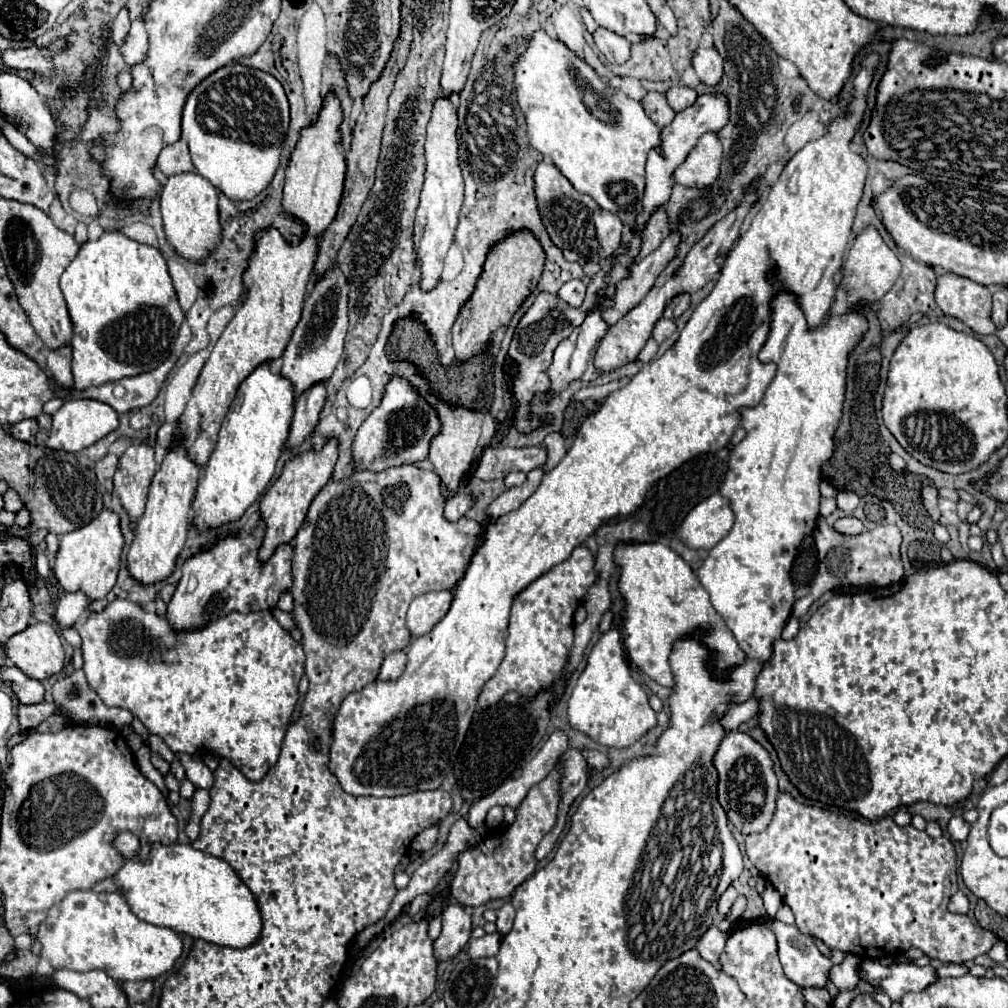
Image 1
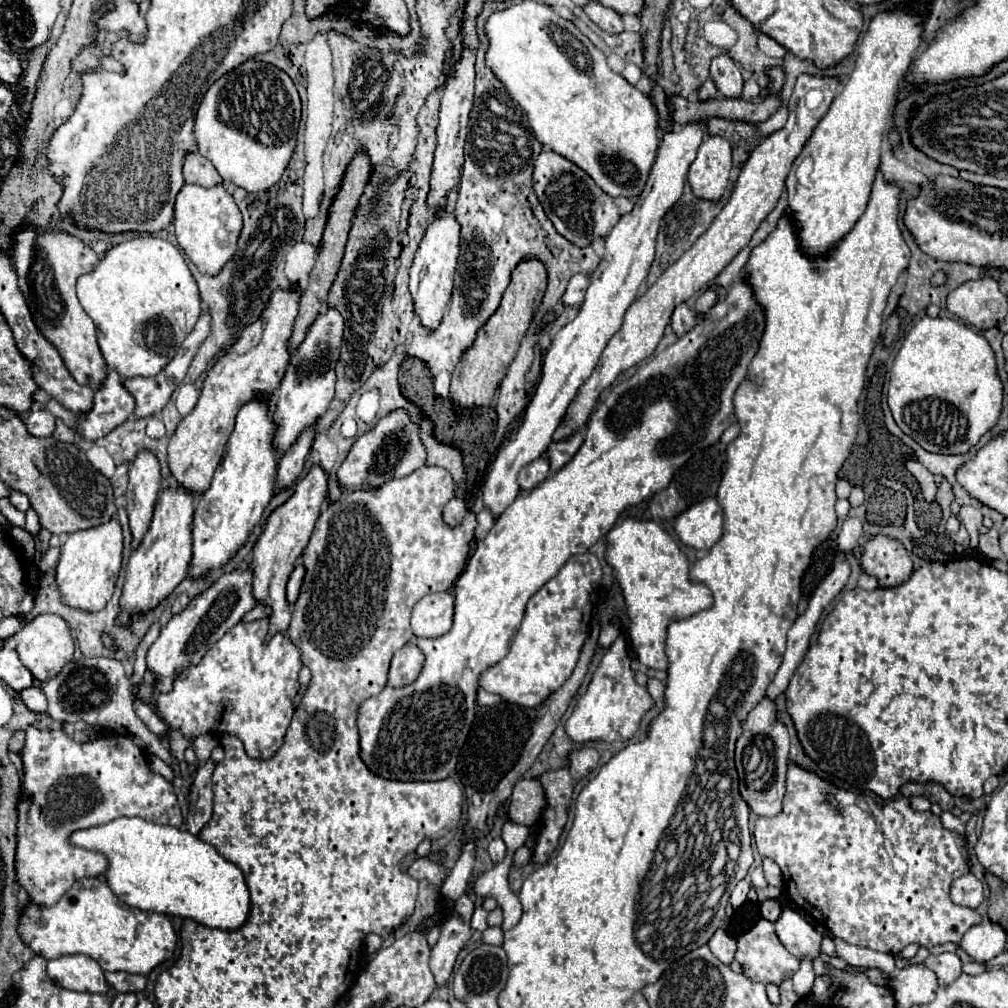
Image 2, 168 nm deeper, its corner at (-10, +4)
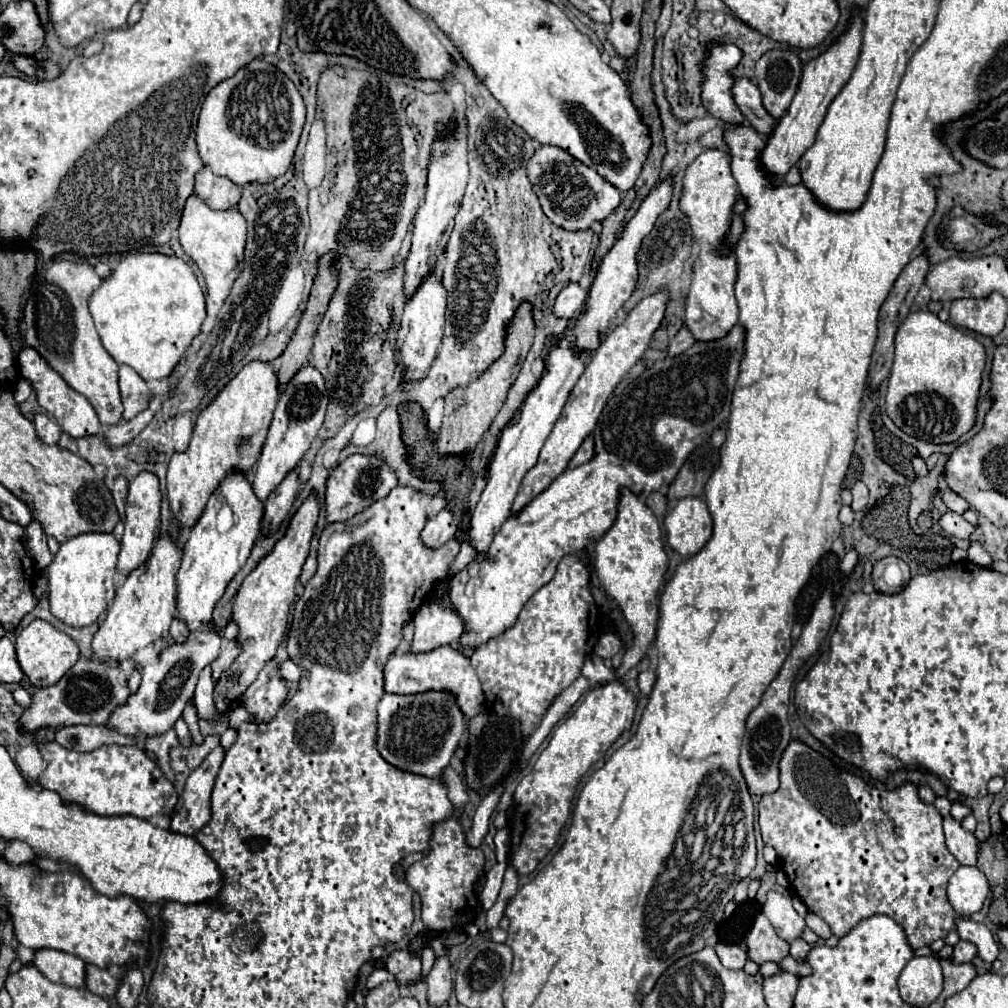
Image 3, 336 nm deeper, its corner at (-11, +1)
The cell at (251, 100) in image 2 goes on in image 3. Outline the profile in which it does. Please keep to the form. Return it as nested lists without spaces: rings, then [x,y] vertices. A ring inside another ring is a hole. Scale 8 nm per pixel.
[[[253,59],[249,65],[241,67],[233,77],[221,81],[209,91],[197,121],[199,157],[203,159],[205,165],[211,167],[215,175],[223,175],[239,187],[257,181],[271,183],[277,177],[285,175],[285,171],[289,169],[303,123],[305,123],[305,105],[291,79],[277,67],[265,63],[263,59]]]

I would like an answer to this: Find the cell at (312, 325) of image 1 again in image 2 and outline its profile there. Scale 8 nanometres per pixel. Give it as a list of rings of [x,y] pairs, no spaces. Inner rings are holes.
[[[328,308],[328,312],[324,316],[316,318],[316,322],[308,330],[306,340],[300,344],[296,354],[290,358],[282,384],[276,392],[278,402],[272,412],[272,420],[276,424],[272,442],[274,442],[274,448],[278,454],[284,454],[298,440],[298,436],[308,426],[316,424],[316,420],[328,410],[328,404],[334,396],[334,384],[336,384],[334,366],[340,356],[342,330],[344,330],[344,318],[340,316],[338,310]]]

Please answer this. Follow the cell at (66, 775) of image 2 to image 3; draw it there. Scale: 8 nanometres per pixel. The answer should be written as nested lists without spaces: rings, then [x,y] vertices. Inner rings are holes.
[[[47,741],[37,745],[37,749],[47,761],[47,769],[39,775],[39,785],[55,791],[65,803],[77,803],[101,817],[133,815],[151,819],[155,815],[171,815],[175,809],[177,793],[173,783],[139,747],[107,745],[91,753],[79,753],[61,747],[57,741]]]

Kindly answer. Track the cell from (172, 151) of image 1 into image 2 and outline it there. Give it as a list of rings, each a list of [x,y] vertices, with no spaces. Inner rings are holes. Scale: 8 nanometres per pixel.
[[[198,152],[186,156],[184,180],[188,184],[200,184],[204,188],[212,188],[216,184],[222,184],[222,178],[216,172],[216,168],[212,166],[212,162],[208,158],[204,158],[202,154],[198,154]]]

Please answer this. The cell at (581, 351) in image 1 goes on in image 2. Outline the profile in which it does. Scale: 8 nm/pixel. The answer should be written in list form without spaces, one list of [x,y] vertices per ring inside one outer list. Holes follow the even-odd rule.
[[[692,122],[680,128],[678,134],[664,134],[662,144],[658,148],[656,162],[650,170],[648,182],[644,186],[644,192],[638,196],[632,212],[624,214],[620,222],[612,228],[610,236],[606,238],[606,250],[604,258],[590,276],[590,286],[586,290],[586,300],[580,306],[578,316],[568,322],[560,332],[552,338],[552,346],[544,356],[542,364],[542,376],[536,386],[536,392],[526,406],[524,418],[514,434],[514,440],[506,442],[496,460],[490,466],[490,472],[484,482],[484,506],[498,518],[520,494],[520,486],[516,482],[518,472],[522,466],[530,464],[532,460],[540,458],[548,444],[552,442],[552,434],[558,428],[560,420],[566,414],[568,404],[576,396],[578,388],[588,380],[592,370],[598,364],[598,358],[608,344],[608,340],[620,330],[624,312],[632,304],[632,300],[638,294],[640,284],[646,280],[648,268],[654,260],[654,242],[660,228],[660,220],[672,208],[672,204],[680,198],[686,172],[690,164],[696,158],[698,146],[702,144],[702,136],[706,132],[706,124]]]

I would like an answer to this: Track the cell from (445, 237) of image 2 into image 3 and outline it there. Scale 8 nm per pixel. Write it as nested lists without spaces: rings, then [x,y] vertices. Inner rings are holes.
[[[429,271],[421,279],[421,285],[415,289],[409,301],[405,303],[401,329],[397,333],[397,363],[405,365],[405,371],[403,371],[405,379],[421,379],[425,377],[425,371],[431,367],[437,355],[439,343],[443,339],[445,309],[447,309],[447,289],[443,287],[441,279],[433,271]]]

